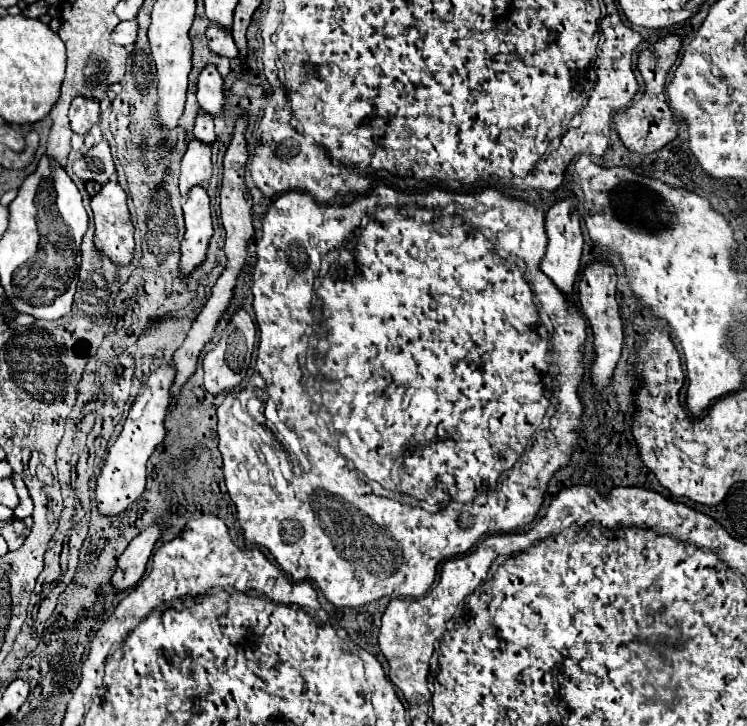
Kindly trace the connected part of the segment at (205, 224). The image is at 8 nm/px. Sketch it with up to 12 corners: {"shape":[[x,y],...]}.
{"shape":[[202,185],[182,205],[182,271],[198,267],[214,233]]}

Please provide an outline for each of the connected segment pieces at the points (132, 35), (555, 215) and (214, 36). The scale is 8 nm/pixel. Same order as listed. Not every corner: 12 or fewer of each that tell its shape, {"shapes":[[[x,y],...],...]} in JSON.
{"shapes":[[[122,21],[114,27],[110,39],[128,47],[136,39],[138,23]],[[570,199],[546,213],[544,275],[566,297],[584,243]],[[210,23],[206,37],[214,53],[238,57],[230,29]]]}

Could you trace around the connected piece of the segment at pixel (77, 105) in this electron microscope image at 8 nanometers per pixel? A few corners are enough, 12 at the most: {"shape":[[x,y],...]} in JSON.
{"shape":[[76,97],[70,127],[84,135],[100,119],[98,99]]}

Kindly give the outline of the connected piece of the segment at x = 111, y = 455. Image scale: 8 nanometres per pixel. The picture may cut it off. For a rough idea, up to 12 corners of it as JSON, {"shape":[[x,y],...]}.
{"shape":[[174,363],[158,367],[126,417],[96,481],[102,515],[146,487],[164,441]]}

